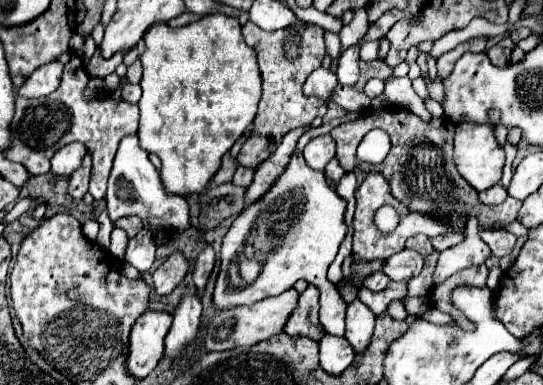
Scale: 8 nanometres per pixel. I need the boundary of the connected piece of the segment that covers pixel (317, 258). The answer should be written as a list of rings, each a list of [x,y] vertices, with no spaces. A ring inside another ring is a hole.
[[[295,149],[291,155],[291,163],[289,163],[287,171],[275,181],[275,185],[265,193],[265,197],[261,201],[249,205],[247,209],[243,209],[239,213],[239,217],[233,221],[231,229],[223,237],[221,267],[219,267],[217,285],[213,291],[213,305],[217,309],[231,309],[237,305],[253,305],[261,299],[281,295],[283,291],[291,289],[293,283],[297,283],[299,279],[305,279],[307,283],[315,285],[320,291],[319,320],[323,329],[329,335],[337,335],[337,337],[344,335],[347,304],[337,287],[325,277],[327,267],[335,259],[337,249],[347,235],[347,225],[343,221],[343,215],[345,215],[345,201],[325,183],[323,171],[309,169],[303,155]],[[291,197],[299,199],[299,209],[295,213],[297,219],[289,225],[281,243],[265,255],[261,271],[257,275],[257,279],[253,281],[253,285],[241,285],[241,277],[229,277],[229,267],[231,267],[235,255],[239,255],[243,251],[245,239],[255,229],[259,215],[263,211],[281,211],[283,203]]]

